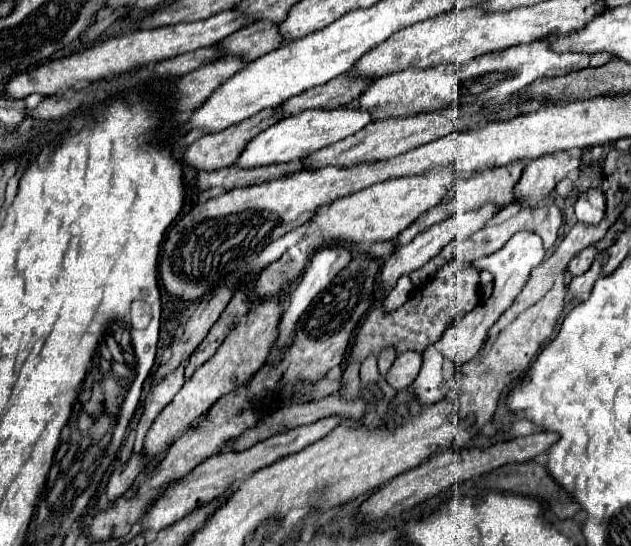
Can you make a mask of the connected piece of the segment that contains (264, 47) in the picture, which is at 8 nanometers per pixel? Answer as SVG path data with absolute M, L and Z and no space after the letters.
M260 21L248 27L238 29L236 33L228 35L214 47L220 55L236 55L244 63L250 63L282 45L280 35L276 35L276 25L268 21Z

